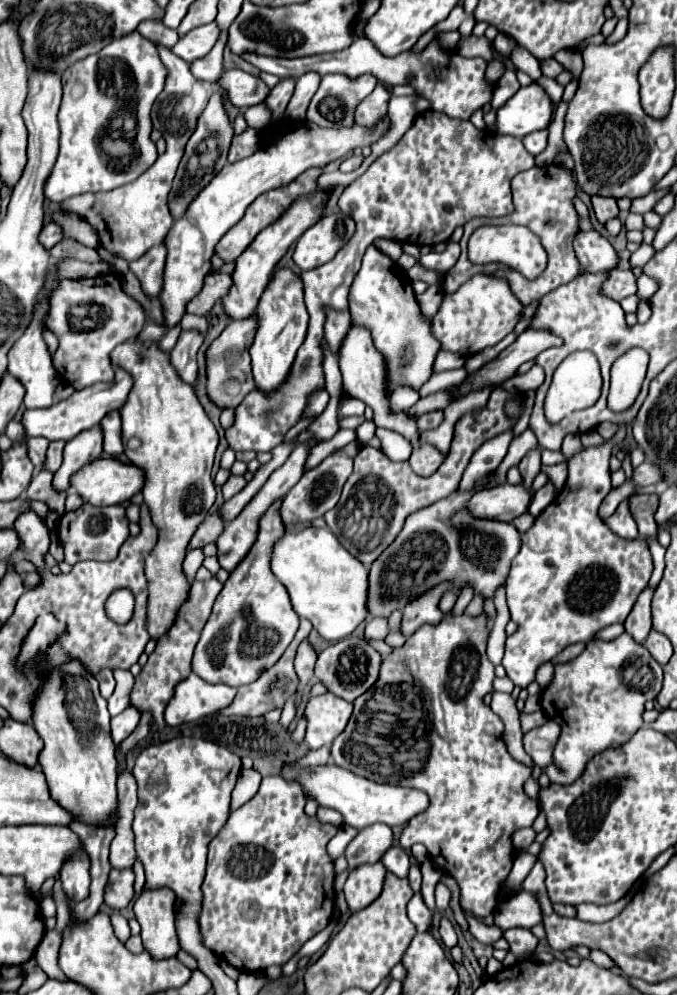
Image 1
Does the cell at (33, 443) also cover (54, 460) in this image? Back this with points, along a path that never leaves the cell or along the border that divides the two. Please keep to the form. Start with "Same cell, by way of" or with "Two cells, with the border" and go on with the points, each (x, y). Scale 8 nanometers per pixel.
Two cells, with the border (41, 471), (44, 462), (46, 461), (46, 454), (48, 451), (49, 442)

